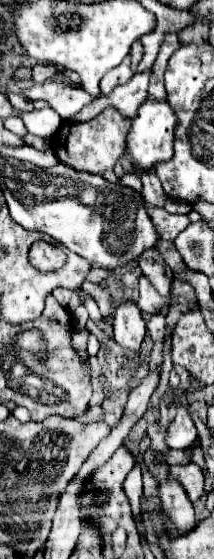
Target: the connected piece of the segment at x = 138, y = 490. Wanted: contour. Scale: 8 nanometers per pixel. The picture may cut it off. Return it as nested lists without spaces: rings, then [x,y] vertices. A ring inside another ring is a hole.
[[[139,463],[131,470],[124,481],[124,491],[131,504],[133,519],[137,526],[142,521],[140,512],[140,499],[143,495],[142,472]]]

